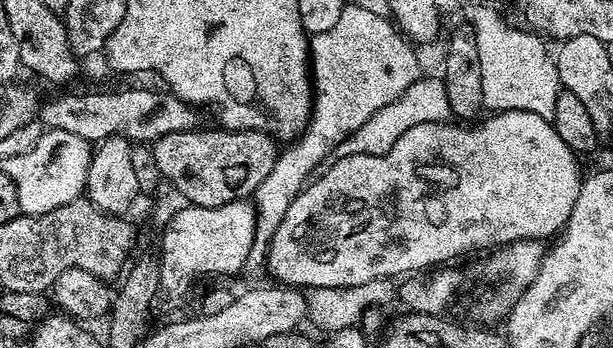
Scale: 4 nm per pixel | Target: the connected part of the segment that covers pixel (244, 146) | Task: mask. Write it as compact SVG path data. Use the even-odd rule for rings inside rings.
M202 129L170 132L151 143L161 179L193 206L218 208L232 201L251 199L274 168L277 139L260 130Z

